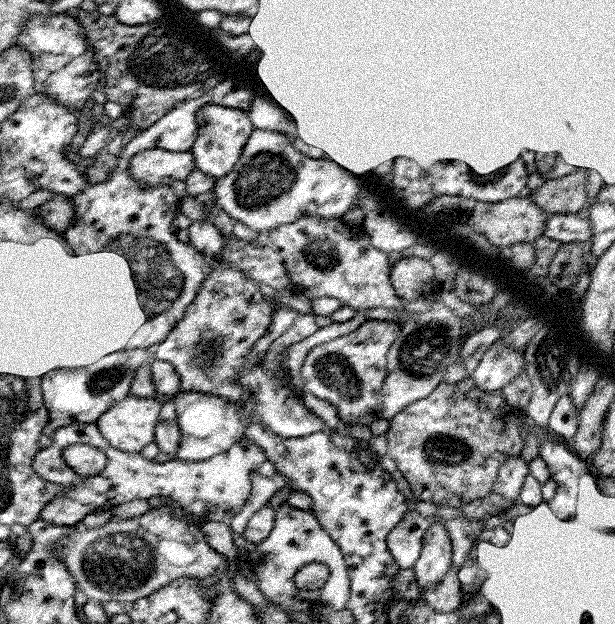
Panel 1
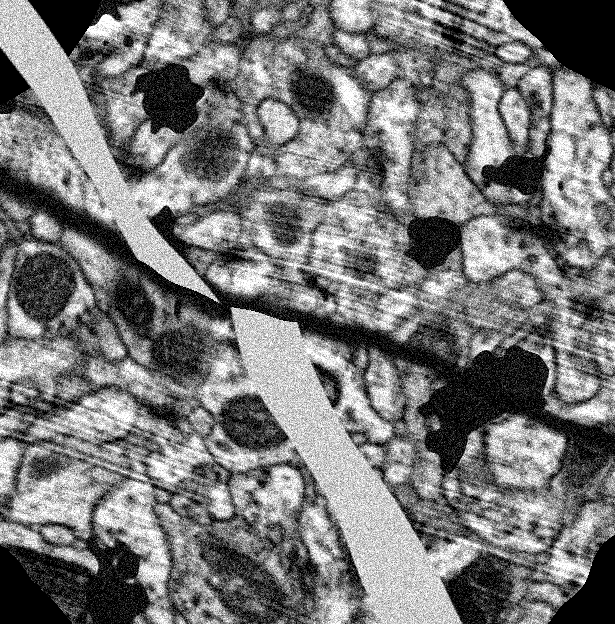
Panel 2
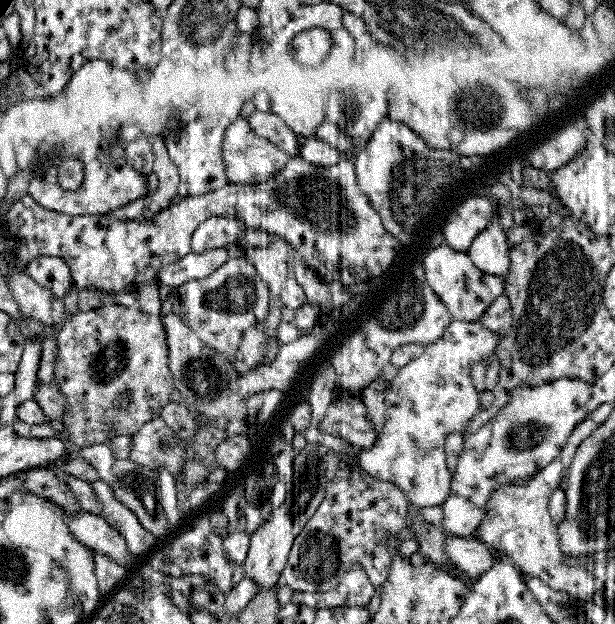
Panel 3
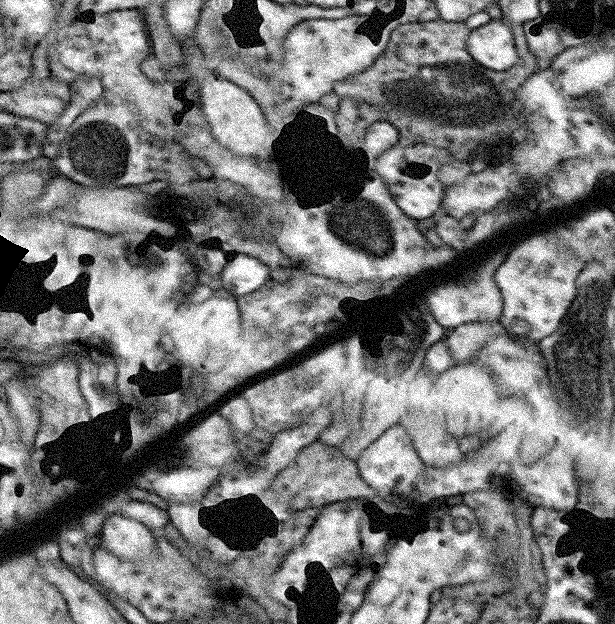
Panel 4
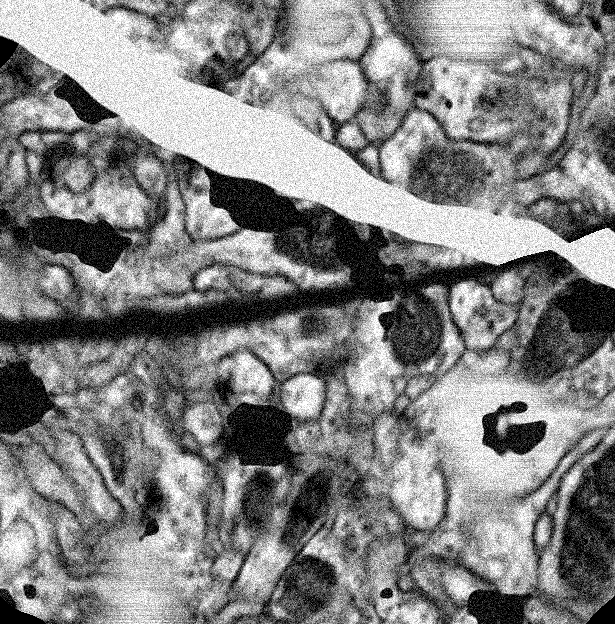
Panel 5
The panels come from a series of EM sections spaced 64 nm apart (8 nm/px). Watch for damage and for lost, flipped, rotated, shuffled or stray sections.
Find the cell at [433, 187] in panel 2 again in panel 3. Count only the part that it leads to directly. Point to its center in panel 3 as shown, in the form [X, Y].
[165, 193]

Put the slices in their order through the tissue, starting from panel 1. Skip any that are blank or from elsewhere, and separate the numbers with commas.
1, 3, 5, 4, 2

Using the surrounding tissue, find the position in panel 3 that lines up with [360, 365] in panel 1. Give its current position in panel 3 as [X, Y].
[227, 322]

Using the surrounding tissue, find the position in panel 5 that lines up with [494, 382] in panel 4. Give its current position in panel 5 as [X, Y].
[366, 72]

